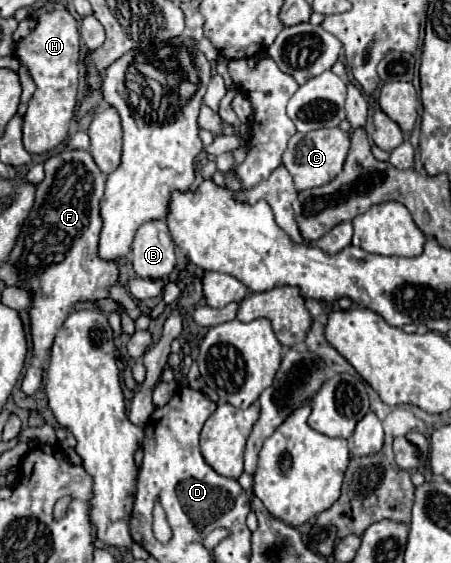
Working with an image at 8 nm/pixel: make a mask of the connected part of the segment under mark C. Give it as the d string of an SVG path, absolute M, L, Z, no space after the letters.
M320 128L308 134L296 132L288 142L288 150L282 156L282 162L286 170L292 174L296 190L308 190L336 178L342 172L348 150L350 150L350 134L342 132L340 128Z

